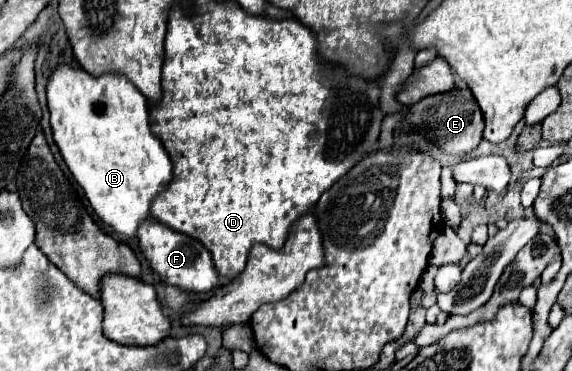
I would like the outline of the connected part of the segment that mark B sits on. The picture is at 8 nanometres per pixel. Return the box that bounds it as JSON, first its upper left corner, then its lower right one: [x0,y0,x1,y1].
[47,65,173,237]

